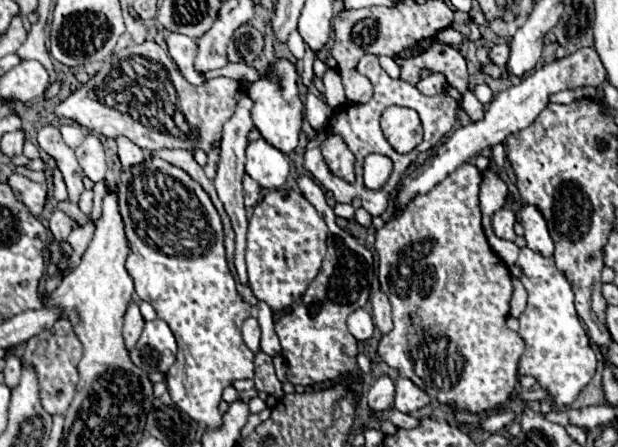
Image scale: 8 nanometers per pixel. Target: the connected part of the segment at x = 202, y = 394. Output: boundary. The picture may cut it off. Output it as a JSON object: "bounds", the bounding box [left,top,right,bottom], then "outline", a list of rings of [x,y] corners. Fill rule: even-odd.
{"bounds":[120,160,254,426],"outline":[[[154,160],[132,168],[132,178],[120,178],[120,214],[126,224],[126,236],[130,242],[130,256],[126,270],[134,278],[136,294],[150,302],[178,342],[178,356],[174,366],[166,374],[168,392],[176,406],[184,410],[192,420],[204,426],[220,426],[218,404],[222,390],[240,378],[254,378],[254,352],[244,346],[240,326],[250,316],[250,306],[242,302],[236,292],[236,280],[232,278],[226,254],[222,222],[212,206],[208,194],[200,190],[184,170],[172,164],[158,164]]]}

